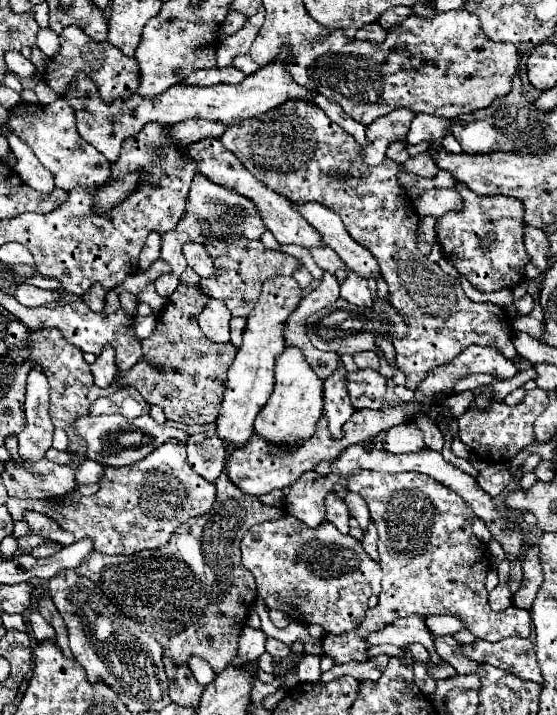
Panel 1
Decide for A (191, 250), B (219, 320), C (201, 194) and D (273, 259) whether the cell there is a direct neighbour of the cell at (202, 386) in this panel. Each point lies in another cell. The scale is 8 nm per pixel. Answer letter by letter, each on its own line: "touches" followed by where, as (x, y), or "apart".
A: touches (194, 271)
B: touches (201, 329)
C: touches (177, 283)
D: touches (201, 291)

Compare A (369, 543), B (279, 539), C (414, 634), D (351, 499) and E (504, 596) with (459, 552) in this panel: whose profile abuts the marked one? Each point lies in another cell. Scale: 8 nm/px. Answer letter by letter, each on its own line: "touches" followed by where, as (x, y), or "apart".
A: touches (377, 539)
B: touches (348, 630)
C: touches (389, 623)
D: touches (363, 500)
E: touches (492, 608)

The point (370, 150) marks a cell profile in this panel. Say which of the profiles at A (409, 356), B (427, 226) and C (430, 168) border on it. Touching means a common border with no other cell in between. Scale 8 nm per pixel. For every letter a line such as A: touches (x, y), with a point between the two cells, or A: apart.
A: touches (365, 162)
B: apart
C: apart

